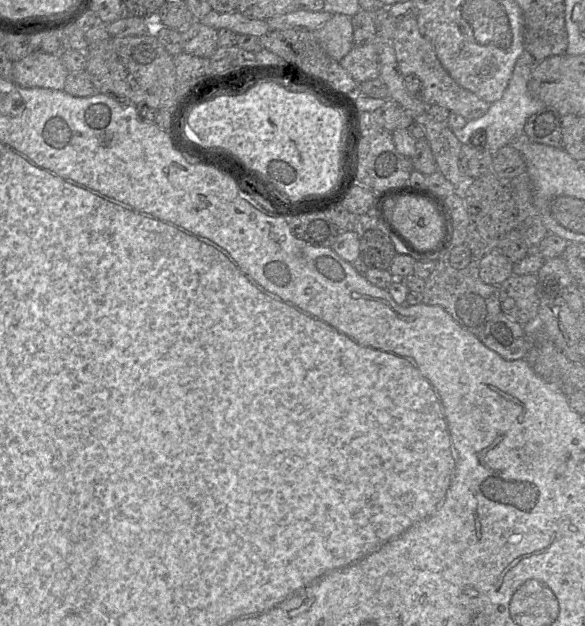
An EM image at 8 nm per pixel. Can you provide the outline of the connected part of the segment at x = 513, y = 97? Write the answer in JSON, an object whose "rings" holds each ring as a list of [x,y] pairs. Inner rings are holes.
{"rings":[[[526,50],[518,57],[509,84],[502,97],[491,103],[488,111],[482,117],[469,120],[461,129],[452,130],[461,144],[467,144],[473,134],[480,132],[474,138],[474,141],[487,143],[487,149],[491,153],[495,153],[501,147],[512,144],[515,139],[523,134],[527,119],[545,107],[545,104],[532,97],[528,90],[528,82],[536,63]]]}

